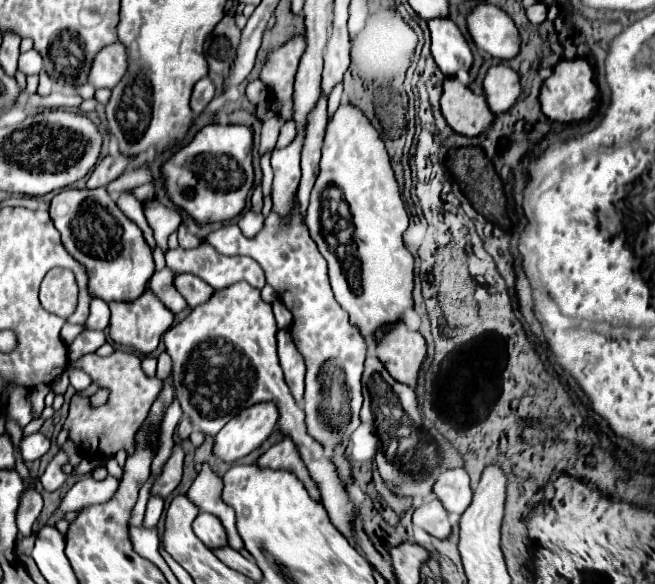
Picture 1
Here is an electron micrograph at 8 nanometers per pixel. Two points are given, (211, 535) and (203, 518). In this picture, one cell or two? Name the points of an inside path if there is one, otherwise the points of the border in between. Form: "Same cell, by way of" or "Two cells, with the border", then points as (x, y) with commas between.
Same cell, by way of (208, 527)

